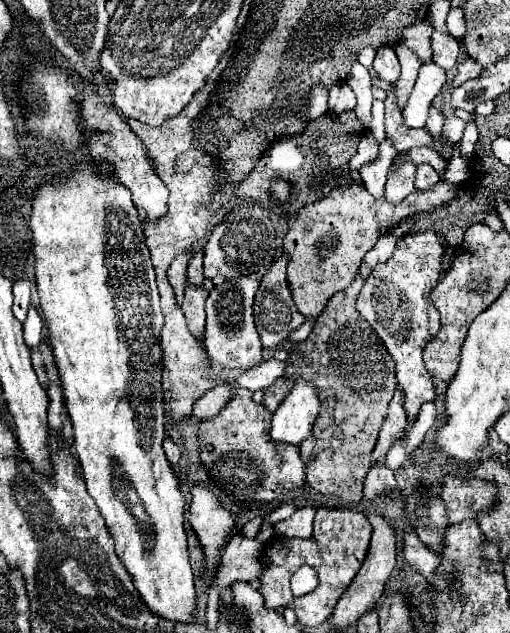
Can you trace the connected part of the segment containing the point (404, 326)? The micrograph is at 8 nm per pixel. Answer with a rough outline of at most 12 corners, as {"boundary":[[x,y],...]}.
{"boundary":[[435,232],[399,238],[357,312],[395,360],[409,422],[435,400],[421,354],[441,326]]}

